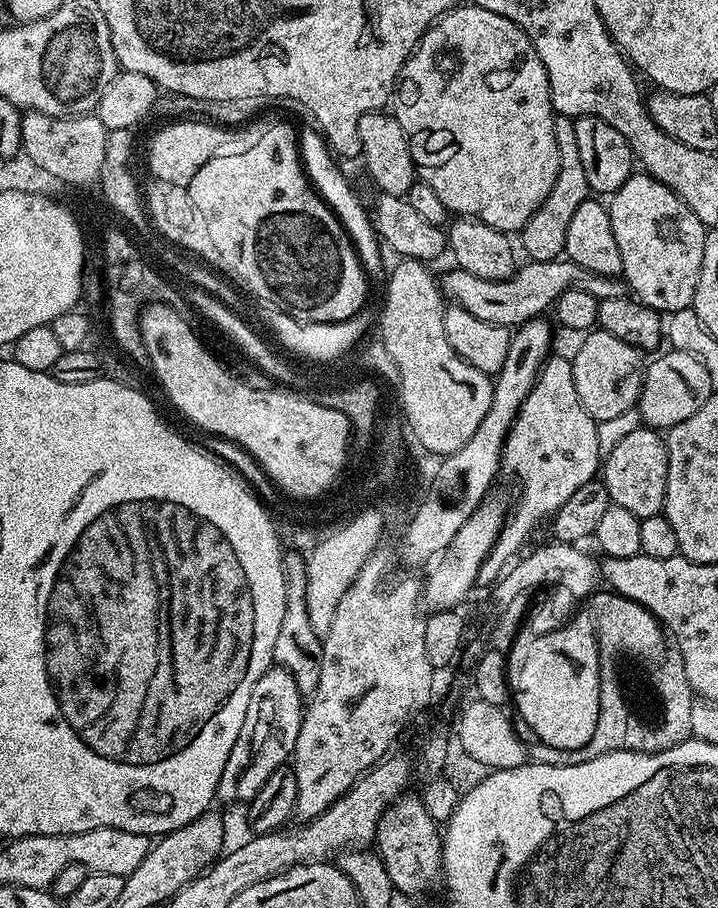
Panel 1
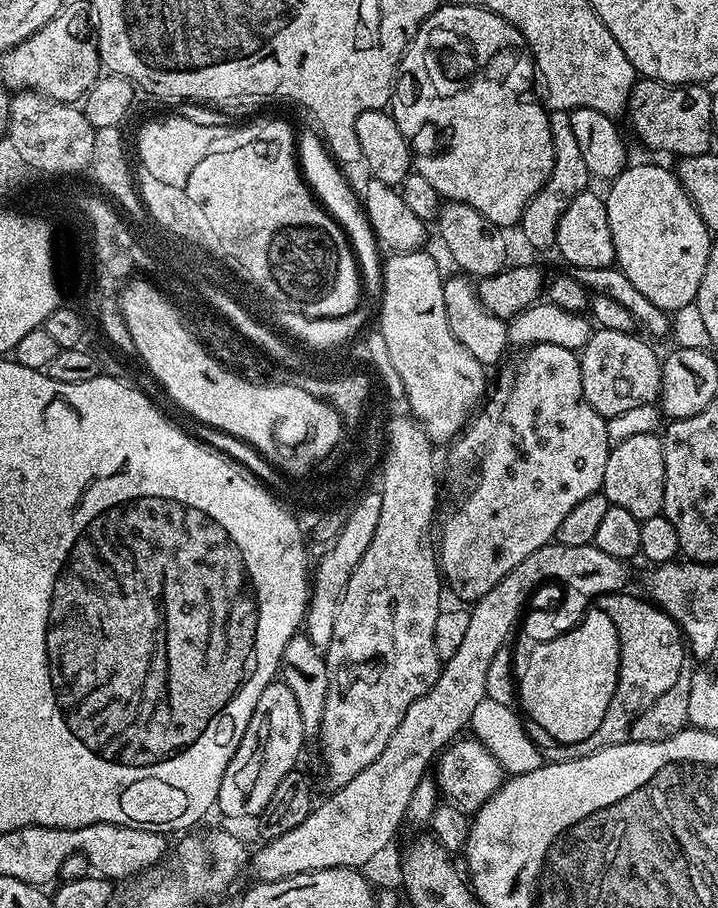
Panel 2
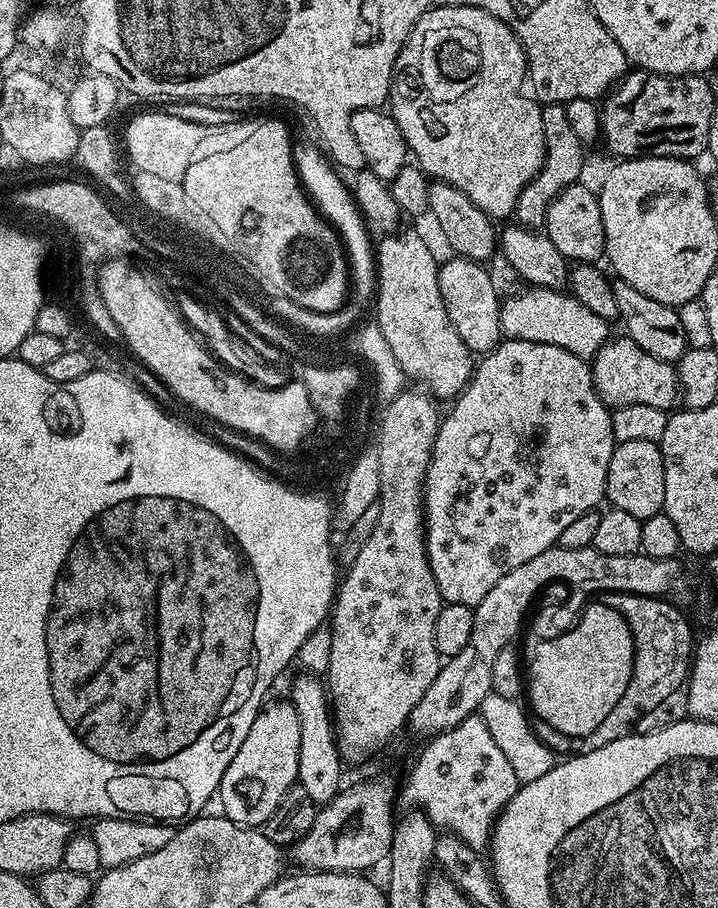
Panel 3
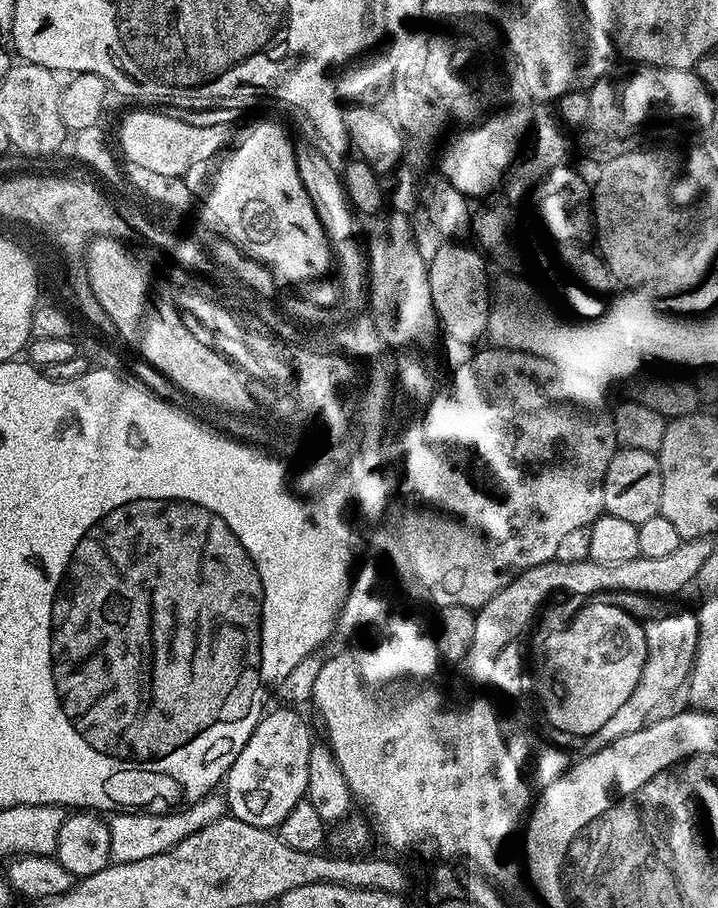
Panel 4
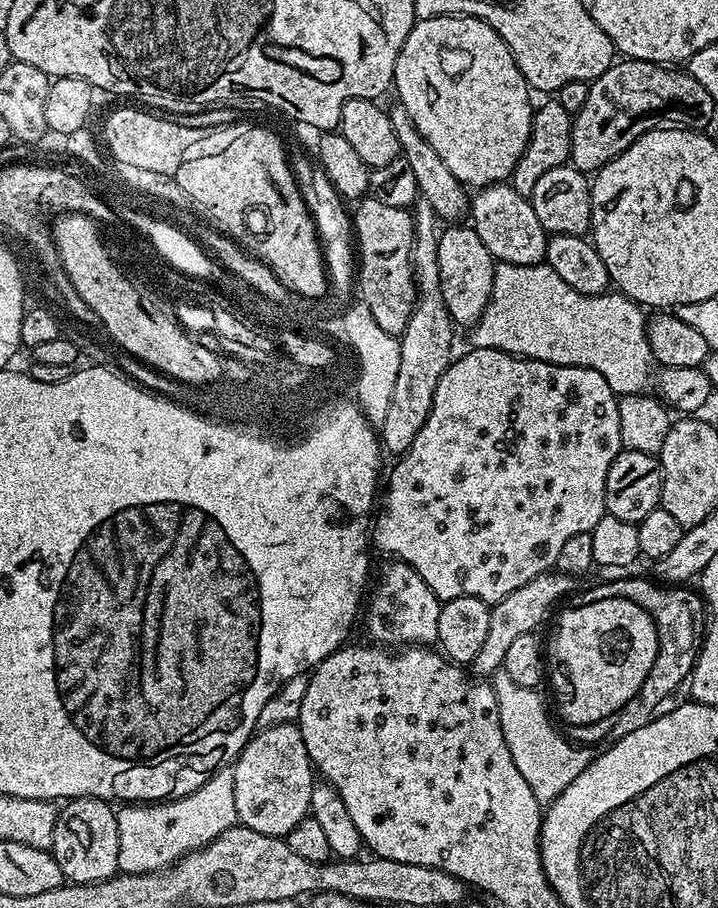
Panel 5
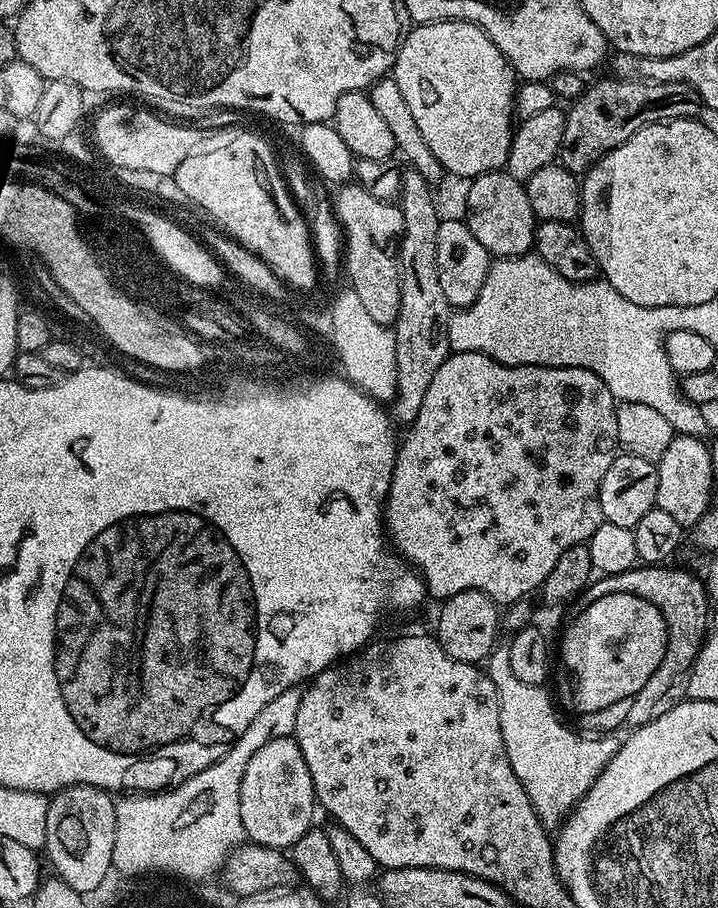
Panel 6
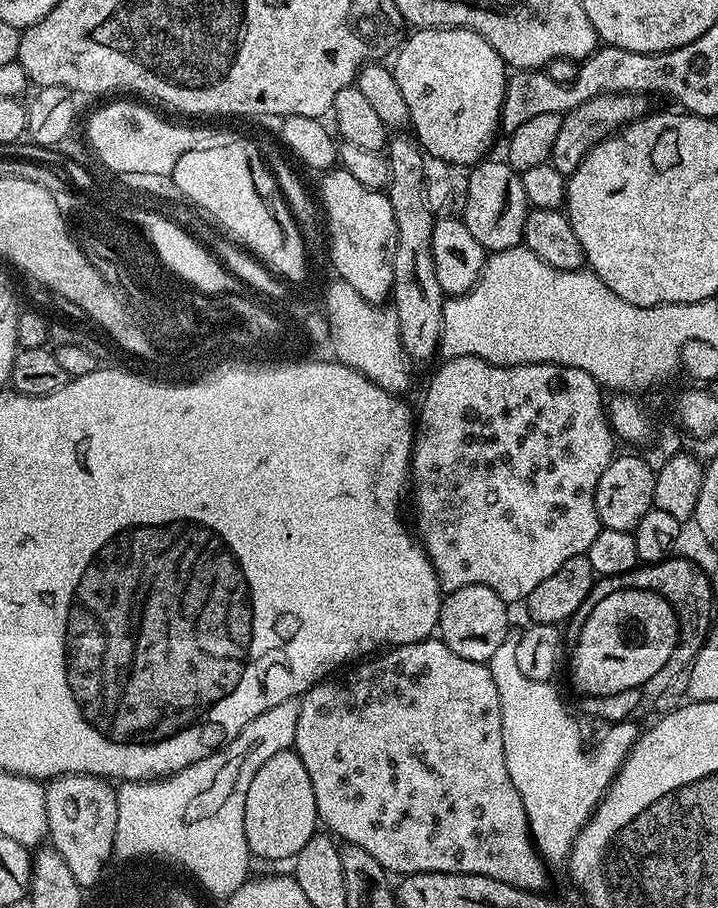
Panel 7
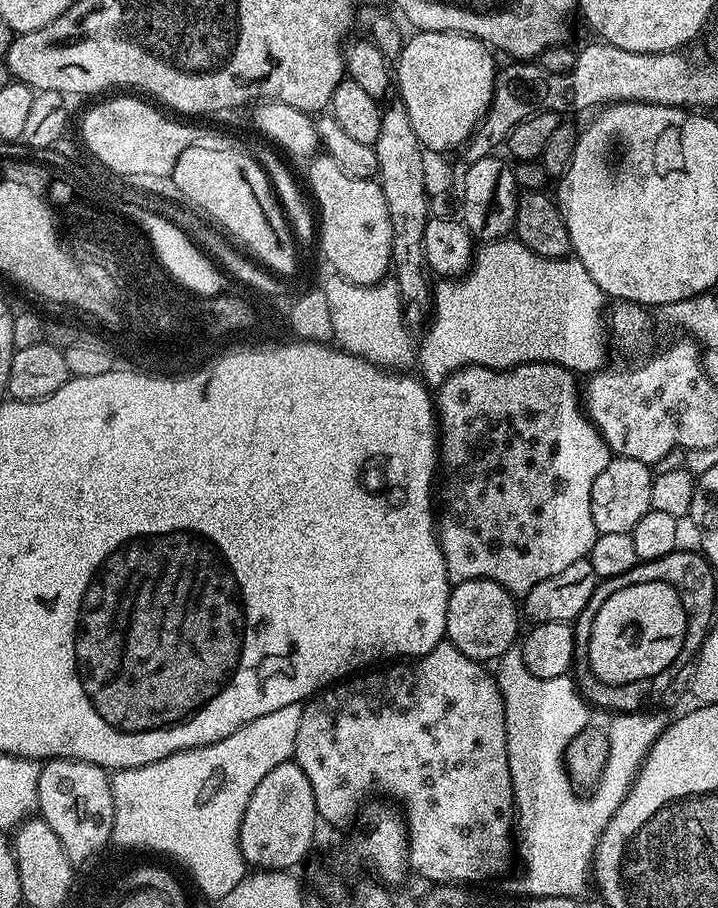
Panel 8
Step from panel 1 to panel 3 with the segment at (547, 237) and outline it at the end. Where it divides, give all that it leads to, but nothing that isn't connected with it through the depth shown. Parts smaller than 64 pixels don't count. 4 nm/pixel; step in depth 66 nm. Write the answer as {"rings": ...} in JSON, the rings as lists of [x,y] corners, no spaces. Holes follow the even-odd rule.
{"rings":[[[544,104],[540,109],[542,126],[544,127],[544,164],[536,177],[518,194],[518,202],[514,213],[517,225],[533,230],[544,227],[544,219],[550,210],[550,202],[566,190],[566,186],[577,183],[581,179],[580,171],[584,168],[585,145],[580,143],[578,134],[570,126],[570,118],[566,118],[566,107],[562,104]]]}

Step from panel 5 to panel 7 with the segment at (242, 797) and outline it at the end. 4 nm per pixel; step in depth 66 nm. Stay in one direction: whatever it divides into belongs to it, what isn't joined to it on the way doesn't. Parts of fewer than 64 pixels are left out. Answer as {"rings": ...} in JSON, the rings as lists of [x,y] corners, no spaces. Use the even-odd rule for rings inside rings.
{"rings":[[[285,750],[266,758],[250,790],[246,790],[246,842],[253,857],[291,861],[318,832],[314,786],[302,758],[295,750]],[[317,824],[317,828],[316,828]]]}

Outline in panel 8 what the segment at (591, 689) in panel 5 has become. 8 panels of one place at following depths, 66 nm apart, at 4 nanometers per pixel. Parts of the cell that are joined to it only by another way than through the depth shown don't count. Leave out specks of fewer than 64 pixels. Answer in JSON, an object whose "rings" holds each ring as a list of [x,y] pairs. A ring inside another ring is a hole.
{"rings":[[[641,582],[636,586],[626,586],[603,602],[594,617],[590,632],[589,666],[595,676],[607,684],[625,684],[639,680],[651,681],[659,671],[676,664],[675,660],[684,652],[687,618],[682,608],[682,598],[674,586],[666,582]]]}

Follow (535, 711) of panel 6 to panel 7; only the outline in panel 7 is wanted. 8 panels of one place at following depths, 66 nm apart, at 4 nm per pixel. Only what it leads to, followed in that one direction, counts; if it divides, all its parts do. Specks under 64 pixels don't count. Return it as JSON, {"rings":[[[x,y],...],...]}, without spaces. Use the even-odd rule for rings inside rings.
{"rings":[[[510,630],[487,663],[502,706],[502,742],[508,754],[506,770],[510,770],[510,782],[514,782],[518,798],[522,798],[537,852],[545,861],[564,862],[572,852],[577,834],[607,794],[625,756],[636,743],[638,728],[632,722],[609,723],[604,737],[592,749],[584,748],[580,724],[564,709],[555,683],[531,680],[518,670],[514,655],[517,646],[518,635]]]}

